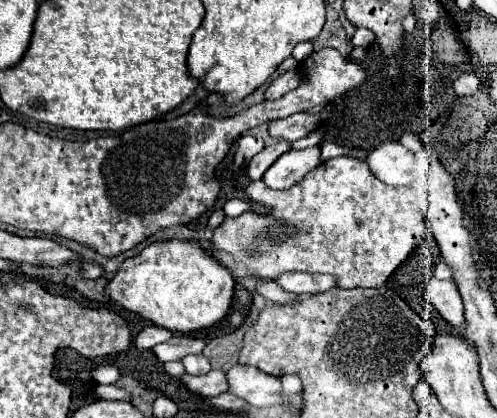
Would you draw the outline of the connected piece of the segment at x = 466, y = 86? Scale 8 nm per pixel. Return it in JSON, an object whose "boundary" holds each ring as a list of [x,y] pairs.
{"boundary":[[[462,73],[456,81],[454,81],[454,91],[458,97],[462,95],[472,95],[476,93],[476,89],[480,87],[480,79],[474,73]]]}

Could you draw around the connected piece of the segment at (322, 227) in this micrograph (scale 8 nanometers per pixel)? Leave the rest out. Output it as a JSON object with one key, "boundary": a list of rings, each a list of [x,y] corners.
{"boundary":[[[336,157],[330,161],[320,163],[316,169],[312,169],[300,183],[296,183],[292,189],[284,189],[284,191],[272,191],[268,189],[262,181],[254,181],[246,187],[246,195],[252,203],[258,203],[266,209],[266,213],[256,213],[256,211],[246,211],[234,219],[226,217],[222,225],[218,225],[214,229],[212,241],[210,241],[210,249],[206,249],[220,265],[224,265],[232,277],[262,277],[262,279],[276,279],[280,273],[284,271],[306,271],[306,273],[322,273],[322,275],[332,275],[336,277],[336,287],[340,289],[354,289],[354,287],[382,287],[386,283],[386,279],[408,258],[410,253],[420,245],[420,241],[426,237],[428,225],[426,219],[418,207],[416,195],[412,187],[392,187],[392,185],[384,185],[382,181],[378,181],[368,165],[360,159],[354,157]]]}

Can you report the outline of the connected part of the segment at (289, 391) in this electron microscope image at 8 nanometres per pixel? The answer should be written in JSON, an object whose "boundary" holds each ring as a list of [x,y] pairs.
{"boundary":[[[288,375],[288,377],[282,377],[282,395],[284,397],[292,397],[296,393],[302,391],[302,383],[296,375]]]}

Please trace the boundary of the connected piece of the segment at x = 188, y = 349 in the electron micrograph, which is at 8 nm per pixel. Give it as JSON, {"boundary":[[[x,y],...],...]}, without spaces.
{"boundary":[[[174,335],[168,343],[160,343],[156,345],[152,351],[160,361],[180,361],[182,357],[190,355],[190,353],[202,353],[206,341],[198,339],[198,337],[186,337],[186,335]]]}

